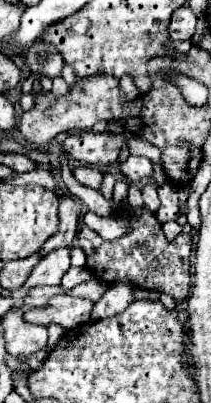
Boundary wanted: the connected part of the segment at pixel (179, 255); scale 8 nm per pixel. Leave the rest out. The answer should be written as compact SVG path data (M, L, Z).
M123 207L119 215L127 221L129 229L123 237L115 241L105 241L97 231L89 229L85 223L79 227L77 245L83 247L87 255L87 269L97 281L103 281L107 285L115 283L127 283L139 289L159 291L167 293L175 299L175 303L183 303L189 287L191 287L191 233L179 233L173 241L161 239L161 225L147 207Z

